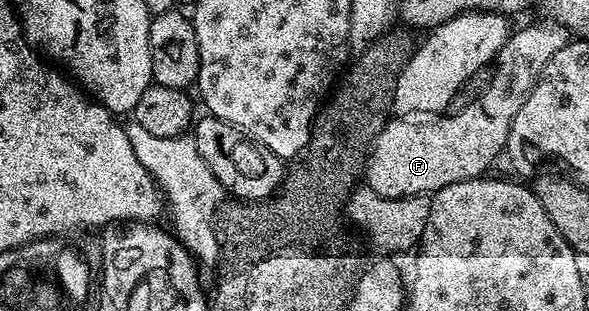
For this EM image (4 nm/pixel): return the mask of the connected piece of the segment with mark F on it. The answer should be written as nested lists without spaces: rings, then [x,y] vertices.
[[[543,22],[532,23],[521,31],[513,30],[509,34],[508,42],[504,44],[494,60],[496,72],[493,73],[492,80],[485,85],[484,92],[473,103],[466,104],[461,111],[453,110],[451,113],[429,118],[432,119],[429,123],[412,123],[416,121],[408,117],[396,117],[385,123],[384,128],[376,134],[370,148],[366,185],[382,197],[406,198],[408,195],[435,193],[446,185],[458,181],[481,178],[487,172],[484,170],[499,155],[501,158],[502,152],[507,148],[510,125],[514,125],[514,117],[518,117],[518,109],[526,105],[526,97],[530,97],[536,80],[546,69],[550,57],[554,57],[554,53],[558,53],[558,49],[562,49],[570,41],[570,33],[561,23]]]

